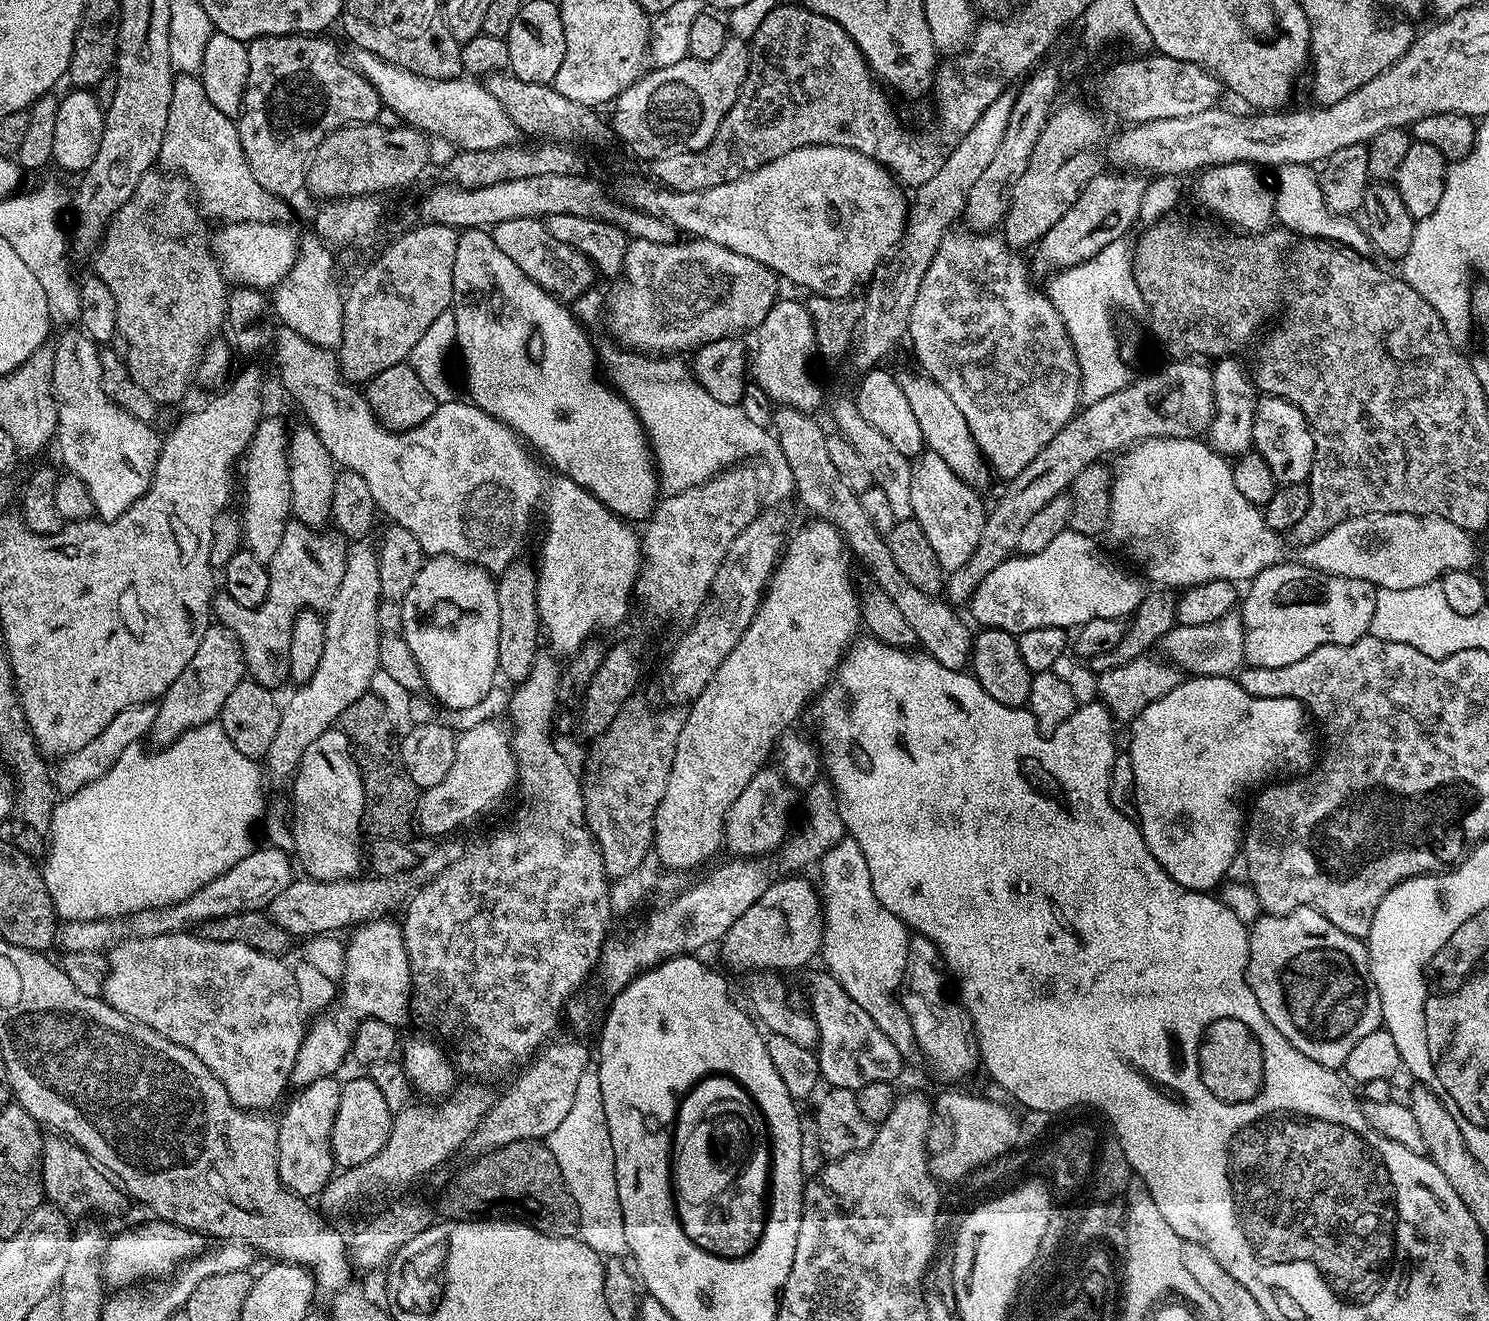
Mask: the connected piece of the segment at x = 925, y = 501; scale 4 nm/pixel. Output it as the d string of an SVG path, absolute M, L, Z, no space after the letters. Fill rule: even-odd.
M921 454L915 457L914 464L915 467L913 467L910 478L912 519L918 522L918 526L922 526L927 540L930 541L930 547L934 549L934 554L941 566L944 567L945 573L953 572L963 566L974 554L982 538L986 504L984 508L983 502L980 501L981 493L977 489L971 488L966 482L962 482L962 478L958 478L958 474L954 474L954 470L950 470L950 466L946 466L946 462L942 462L942 458L931 454Z

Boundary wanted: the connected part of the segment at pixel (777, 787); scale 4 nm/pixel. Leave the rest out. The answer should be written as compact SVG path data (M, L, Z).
M765 766L750 778L746 790L734 798L734 806L730 806L724 819L724 844L733 857L764 858L779 849L790 835L788 815L792 812L792 795L792 785L775 767Z

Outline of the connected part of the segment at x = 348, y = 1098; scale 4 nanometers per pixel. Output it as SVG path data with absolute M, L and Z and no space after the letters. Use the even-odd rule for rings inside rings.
M367 1075L356 1076L348 1081L345 1079L340 1085L338 1114L334 1114L332 1131L332 1159L335 1167L343 1170L370 1162L374 1154L384 1149L386 1138L390 1138L393 1115L390 1106L386 1106L386 1098L382 1098L382 1090L378 1090L378 1086L374 1086Z

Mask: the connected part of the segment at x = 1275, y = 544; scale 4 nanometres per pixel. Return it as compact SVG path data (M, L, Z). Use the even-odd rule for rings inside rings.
M1200 438L1141 440L1119 453L1115 460L1106 532L1141 568L1139 571L1156 583L1153 585L1183 590L1211 580L1250 582L1262 570L1285 559L1285 537L1266 526L1264 513L1257 505L1246 502L1238 486L1234 486L1232 464L1211 443Z

